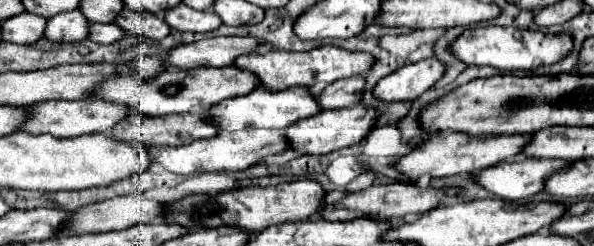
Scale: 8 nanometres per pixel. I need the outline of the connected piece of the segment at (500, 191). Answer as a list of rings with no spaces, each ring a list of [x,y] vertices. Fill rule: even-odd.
[[[518,157],[512,163],[502,161],[498,165],[480,171],[476,175],[476,181],[502,199],[518,201],[540,193],[542,177],[546,177],[546,173],[556,173],[558,169],[566,169],[570,165],[572,161],[562,161],[562,159]]]

